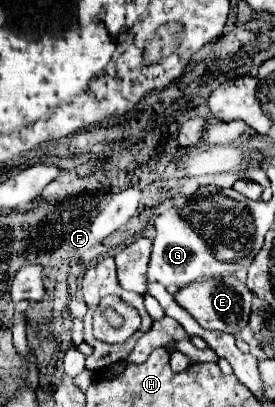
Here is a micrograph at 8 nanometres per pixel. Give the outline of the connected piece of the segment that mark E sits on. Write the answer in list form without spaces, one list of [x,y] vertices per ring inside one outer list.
[[[234,276],[228,278],[214,278],[206,282],[192,282],[186,288],[174,294],[174,300],[180,308],[184,308],[200,326],[208,330],[220,330],[228,334],[238,334],[242,328],[248,326],[252,314],[252,292],[238,282]]]

